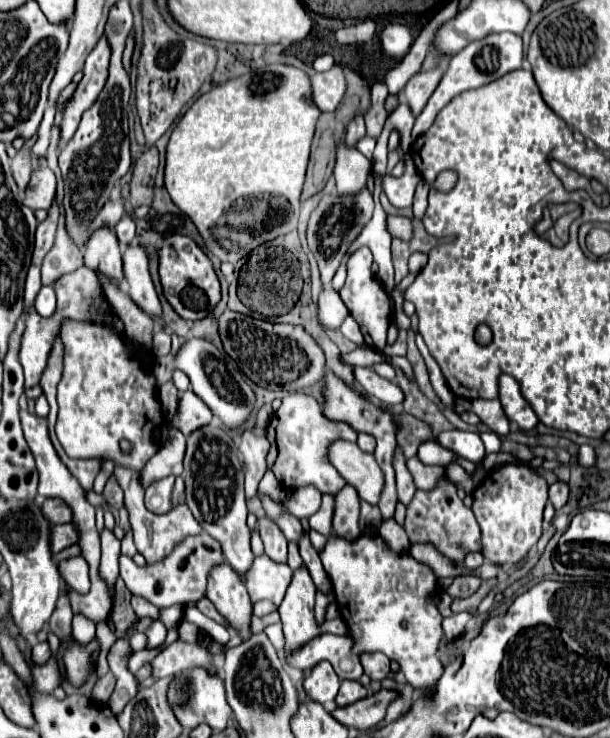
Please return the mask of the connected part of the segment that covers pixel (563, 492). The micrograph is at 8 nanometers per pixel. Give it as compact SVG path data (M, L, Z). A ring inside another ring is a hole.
M555 481L549 487L549 501L553 503L555 509L561 509L567 503L567 497L569 497L569 485L565 481Z

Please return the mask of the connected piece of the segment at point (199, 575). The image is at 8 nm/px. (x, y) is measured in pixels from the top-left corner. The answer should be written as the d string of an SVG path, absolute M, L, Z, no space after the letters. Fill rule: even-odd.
M207 533L183 539L163 559L163 567L159 563L139 567L139 565L133 563L131 557L125 557L125 555L121 555L121 559L119 559L121 577L127 585L127 589L133 595L139 595L139 597L147 599L149 603L153 603L159 609L165 609L165 607L171 607L171 605L187 605L187 603L193 603L193 601L199 601L201 597L205 597L207 577L209 577L211 569L221 565L221 563L225 563L221 545L213 537L209 537Z

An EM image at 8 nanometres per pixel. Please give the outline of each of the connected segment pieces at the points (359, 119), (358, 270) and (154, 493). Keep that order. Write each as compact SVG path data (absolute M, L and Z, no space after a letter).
M357 115L349 121L349 127L347 127L347 135L345 135L345 141L349 145L355 145L357 139L361 139L365 135L365 123L363 123L363 115Z
M361 247L357 251L353 251L347 259L347 281L345 287L341 289L341 299L347 305L351 317L359 323L361 333L365 337L365 343L371 349L381 351L387 343L387 329L391 323L391 309L389 309L389 295L383 291L381 283L371 275L371 263L373 263L373 255L368 247Z
M175 475L163 477L159 481L153 481L147 489L145 489L145 507L151 513L163 515L171 511L171 493L173 493L173 483L175 483Z

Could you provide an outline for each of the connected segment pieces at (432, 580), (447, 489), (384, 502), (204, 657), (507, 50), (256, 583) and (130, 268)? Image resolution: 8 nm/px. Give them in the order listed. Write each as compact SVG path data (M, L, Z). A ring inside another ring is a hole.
M331 535L321 551L321 561L333 583L339 613L349 627L349 635L355 639L357 653L385 653L401 665L413 689L419 689L427 697L433 695L443 675L443 665L437 659L443 617L431 599L437 591L437 577L433 571L407 553L397 555L389 551L381 537L367 535L361 535L357 541Z
M443 477L433 491L417 491L409 509L407 519L403 525L411 543L433 543L441 555L445 555L457 567L463 567L463 559L469 553L481 553L481 531L475 521L475 515L465 503L457 497L457 487Z
M327 371L325 373L325 379L323 379L323 415L327 419L333 419L333 421L345 421L349 423L353 429L357 431L363 431L363 433L369 433L377 439L377 449L375 449L375 459L379 461L379 467L383 469L385 473L385 489L383 489L383 495L381 495L381 501L378 503L378 507L383 515L383 519L391 519L393 513L395 513L395 505L397 505L397 493L395 493L395 471L393 471L393 451L397 447L397 441L395 441L395 435L397 435L397 429L399 429L399 423L393 419L393 413L389 407L385 407L383 403L373 403L367 395L359 393L355 387L347 385L345 381L341 381L335 373Z
M175 641L171 643L167 649L163 649L153 661L153 677L169 677L169 675L177 675L181 671L189 671L193 667L205 667L205 671L209 671L211 675L217 673L215 663L213 663L213 655L197 645L197 643L183 643L183 641Z
M493 33L487 35L485 39L477 39L473 43L469 43L465 49L461 49L457 55L451 57L449 67L439 83L439 87L435 89L435 93L429 98L429 103L425 105L425 109L417 115L412 129L412 136L418 137L431 127L433 121L437 117L437 113L459 93L467 91L467 89L475 89L481 87L485 83L491 83L495 79L499 79L501 75L515 71L521 67L523 61L523 47L521 47L521 37L513 35L513 33Z
M261 555L255 557L253 567L245 577L245 585L253 603L261 599L269 599L279 607L291 579L293 579L293 571L287 563L275 563L267 555Z
M131 245L123 253L123 271L129 285L129 297L143 309L147 315L161 315L161 305L147 269L145 251L139 245Z

